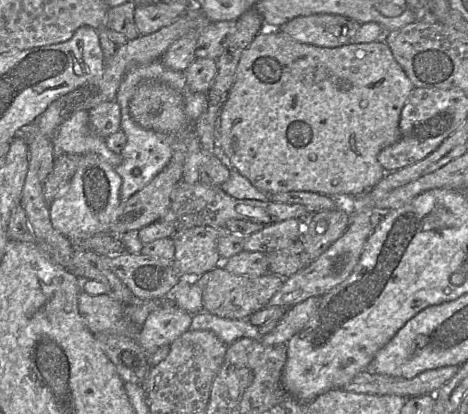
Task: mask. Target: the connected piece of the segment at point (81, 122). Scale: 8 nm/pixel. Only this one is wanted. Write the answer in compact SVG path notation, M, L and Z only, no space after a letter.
M87 111L75 112L57 128L51 139L55 156L93 153L112 167L120 165L123 160L120 154L108 149L105 139L92 132Z

